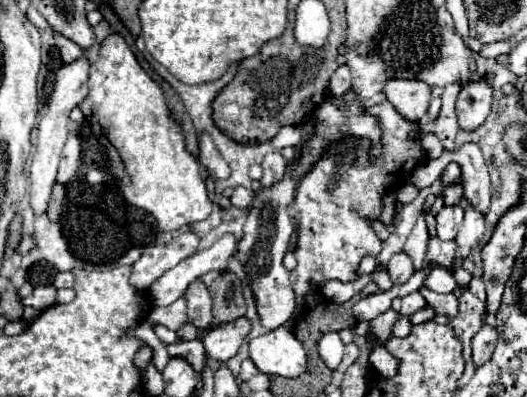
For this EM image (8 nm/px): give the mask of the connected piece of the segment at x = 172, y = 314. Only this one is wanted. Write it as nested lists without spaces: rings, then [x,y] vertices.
[[[184,297],[176,299],[172,305],[166,305],[166,307],[154,307],[146,321],[156,327],[156,325],[164,325],[172,331],[178,331],[184,323],[188,323],[188,315],[186,315],[186,301]]]

